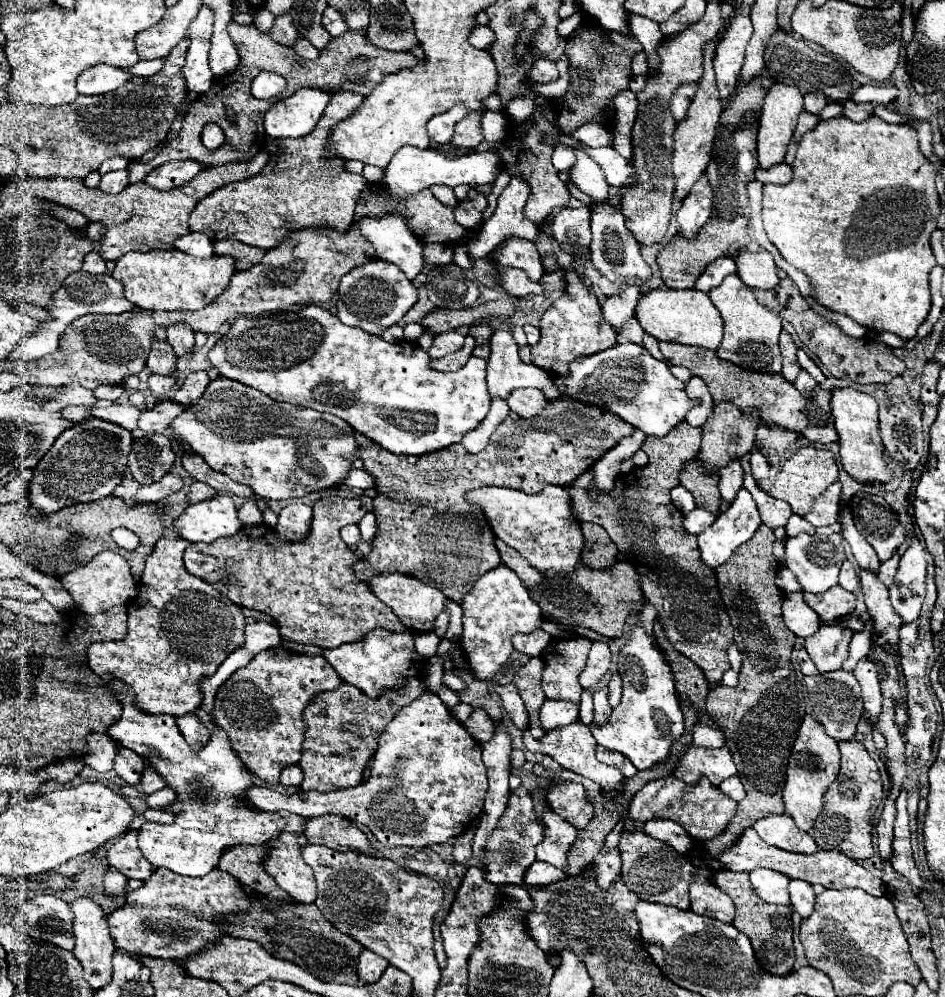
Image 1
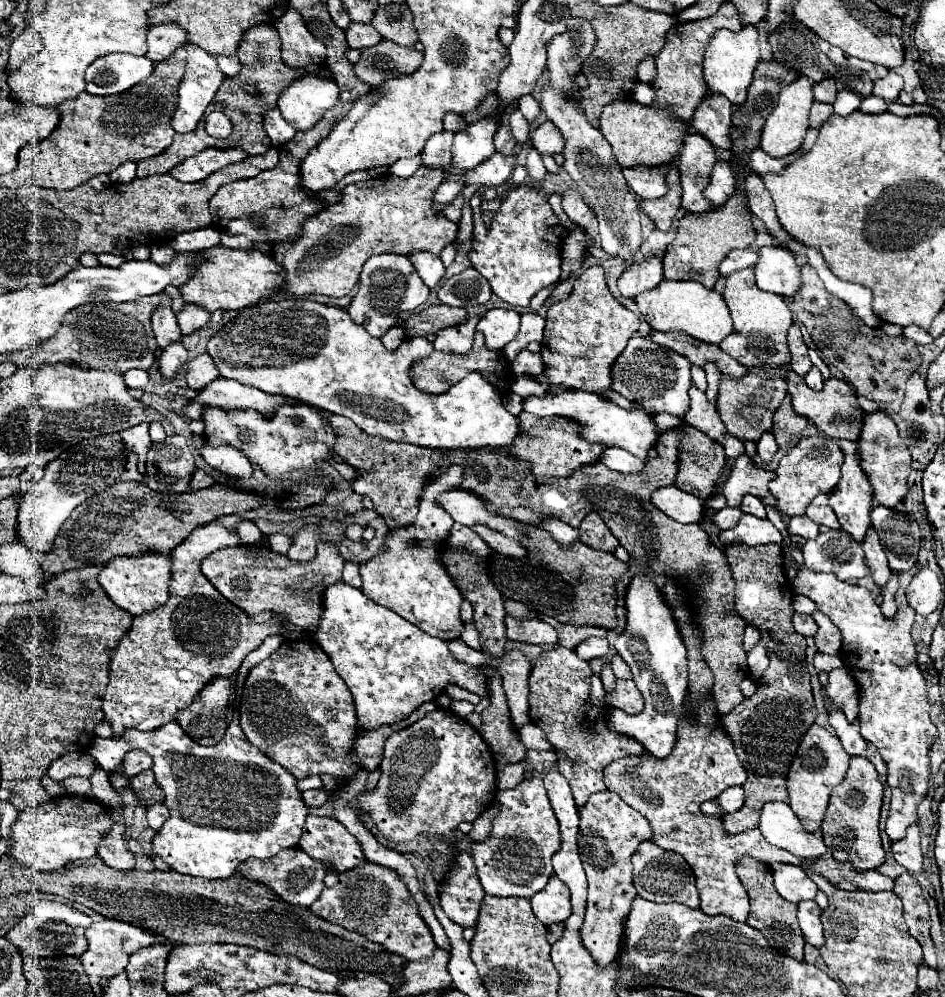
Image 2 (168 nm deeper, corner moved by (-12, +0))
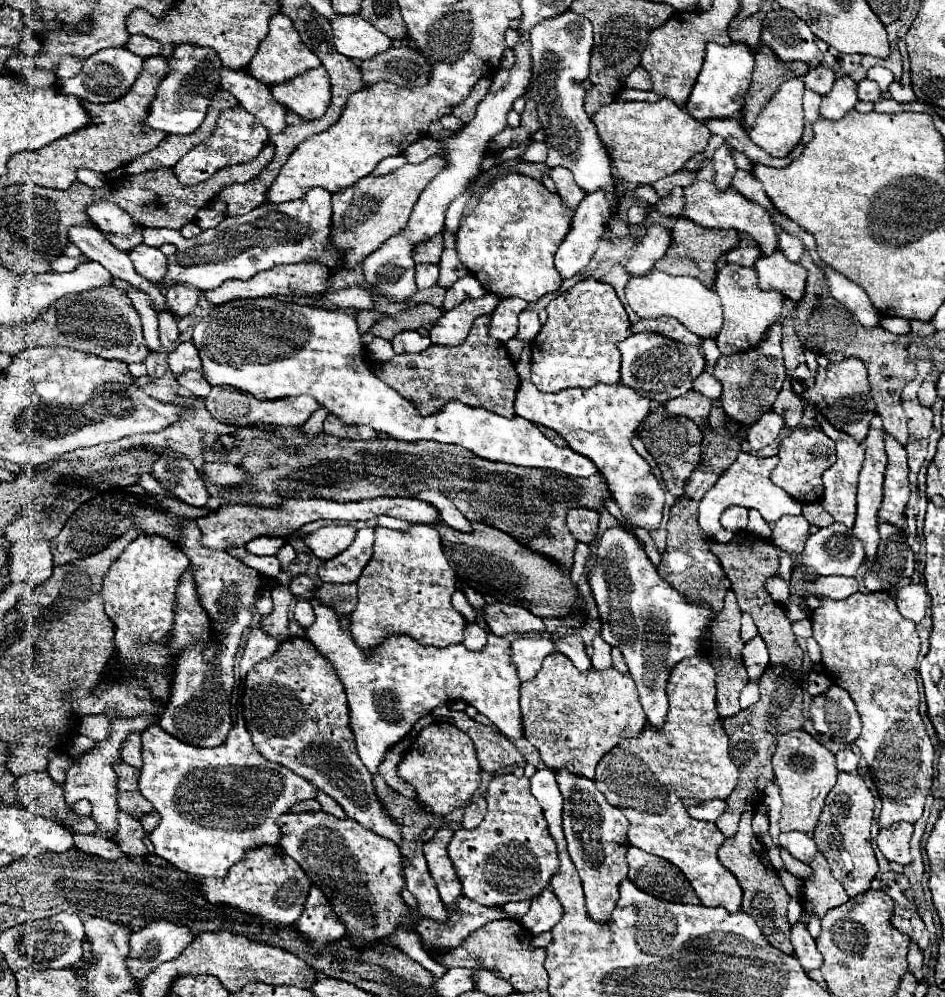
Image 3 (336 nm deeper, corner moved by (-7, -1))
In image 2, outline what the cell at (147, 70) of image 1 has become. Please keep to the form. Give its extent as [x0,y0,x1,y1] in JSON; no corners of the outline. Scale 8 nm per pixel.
[86,52,154,96]

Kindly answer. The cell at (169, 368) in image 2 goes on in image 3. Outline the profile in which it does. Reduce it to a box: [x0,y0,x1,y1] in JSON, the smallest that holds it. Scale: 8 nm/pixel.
[159,311,179,349]

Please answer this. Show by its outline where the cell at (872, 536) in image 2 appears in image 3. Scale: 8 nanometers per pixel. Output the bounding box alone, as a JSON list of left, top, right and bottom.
[853,429,887,561]

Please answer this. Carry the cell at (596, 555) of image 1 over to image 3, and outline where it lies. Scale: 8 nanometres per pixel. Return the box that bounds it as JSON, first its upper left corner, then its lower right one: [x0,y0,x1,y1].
[567,509,599,543]

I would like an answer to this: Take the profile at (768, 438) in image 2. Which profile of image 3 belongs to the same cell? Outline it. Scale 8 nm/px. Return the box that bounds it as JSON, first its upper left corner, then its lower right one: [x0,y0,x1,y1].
[747,413,783,451]

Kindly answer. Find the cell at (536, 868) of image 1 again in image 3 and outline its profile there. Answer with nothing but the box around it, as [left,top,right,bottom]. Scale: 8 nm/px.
[521,887,563,935]

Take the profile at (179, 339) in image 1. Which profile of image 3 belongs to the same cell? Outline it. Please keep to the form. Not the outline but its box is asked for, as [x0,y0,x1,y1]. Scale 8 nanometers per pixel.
[165,285,199,317]

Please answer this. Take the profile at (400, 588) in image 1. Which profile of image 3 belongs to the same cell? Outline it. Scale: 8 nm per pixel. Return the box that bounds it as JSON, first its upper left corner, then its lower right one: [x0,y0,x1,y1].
[351,523,467,647]

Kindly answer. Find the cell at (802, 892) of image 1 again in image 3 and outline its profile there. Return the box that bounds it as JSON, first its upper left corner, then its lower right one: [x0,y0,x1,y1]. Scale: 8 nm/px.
[791,917,823,971]

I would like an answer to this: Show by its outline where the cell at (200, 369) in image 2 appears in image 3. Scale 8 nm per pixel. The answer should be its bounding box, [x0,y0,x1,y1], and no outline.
[169,341,201,377]

